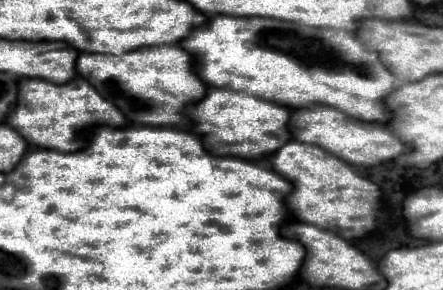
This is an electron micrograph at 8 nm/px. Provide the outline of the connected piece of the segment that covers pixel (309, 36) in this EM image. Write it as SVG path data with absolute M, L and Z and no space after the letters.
M210 16L202 26L194 28L186 38L182 38L180 46L194 58L196 74L206 86L236 88L286 108L302 108L304 104L328 104L356 120L388 120L388 112L384 112L384 104L380 104L380 100L384 100L384 96L392 90L394 76L376 60L376 52L368 52L364 44L352 36L352 32L312 28L268 18Z

